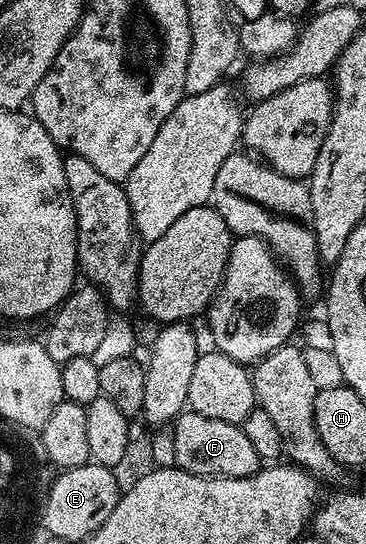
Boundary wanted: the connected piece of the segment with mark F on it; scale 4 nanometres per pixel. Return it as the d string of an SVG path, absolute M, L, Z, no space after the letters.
M184 410L175 417L173 427L175 462L187 472L198 476L245 478L252 476L261 467L258 454L255 453L249 438L245 438L242 427L238 424L217 422L217 418L205 418L205 414Z

